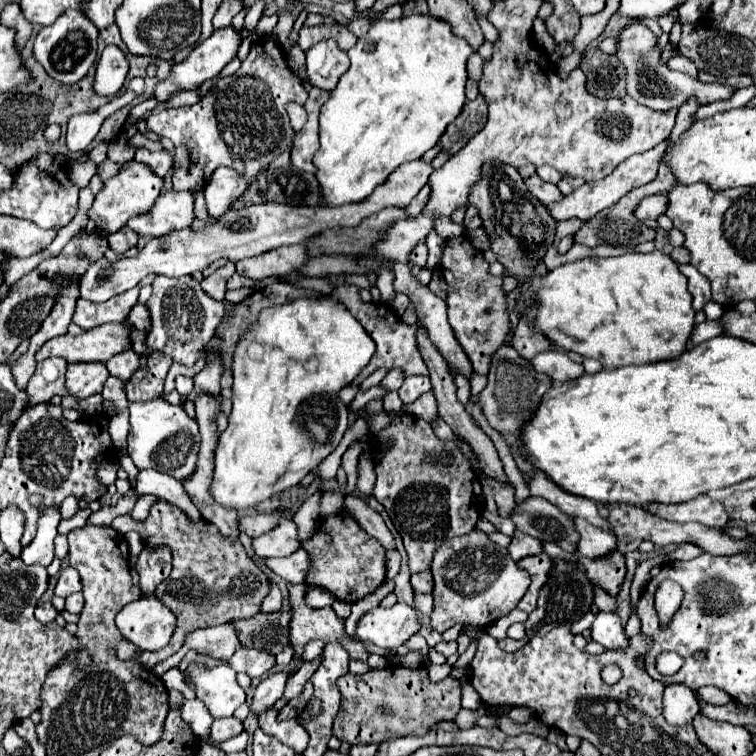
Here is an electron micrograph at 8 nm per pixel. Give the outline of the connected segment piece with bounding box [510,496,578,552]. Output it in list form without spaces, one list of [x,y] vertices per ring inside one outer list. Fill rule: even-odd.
[[[528,496],[528,500],[518,502],[514,512],[510,514],[510,520],[518,530],[538,540],[554,542],[566,552],[576,550],[578,532],[572,528],[570,518],[544,498]]]

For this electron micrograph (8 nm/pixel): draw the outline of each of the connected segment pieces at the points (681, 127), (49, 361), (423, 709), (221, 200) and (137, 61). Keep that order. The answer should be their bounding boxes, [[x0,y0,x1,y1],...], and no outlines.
[[670,98,700,144],[26,358,68,404],[334,664,462,746],[206,168,246,218],[126,54,148,85]]

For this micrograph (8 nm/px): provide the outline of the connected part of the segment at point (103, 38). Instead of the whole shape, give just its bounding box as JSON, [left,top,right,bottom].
[98,24,124,46]

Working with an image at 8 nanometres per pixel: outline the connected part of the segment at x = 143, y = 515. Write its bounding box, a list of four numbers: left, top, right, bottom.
[129,495,159,520]

